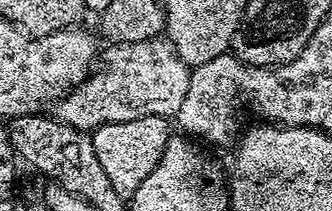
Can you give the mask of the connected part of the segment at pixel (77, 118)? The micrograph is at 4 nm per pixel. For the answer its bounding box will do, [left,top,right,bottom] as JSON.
[54,38,190,133]

